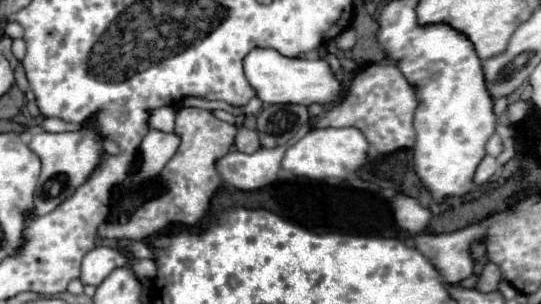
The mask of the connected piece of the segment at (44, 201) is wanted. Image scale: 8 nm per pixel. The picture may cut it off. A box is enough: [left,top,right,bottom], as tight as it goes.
[30,118,104,216]

